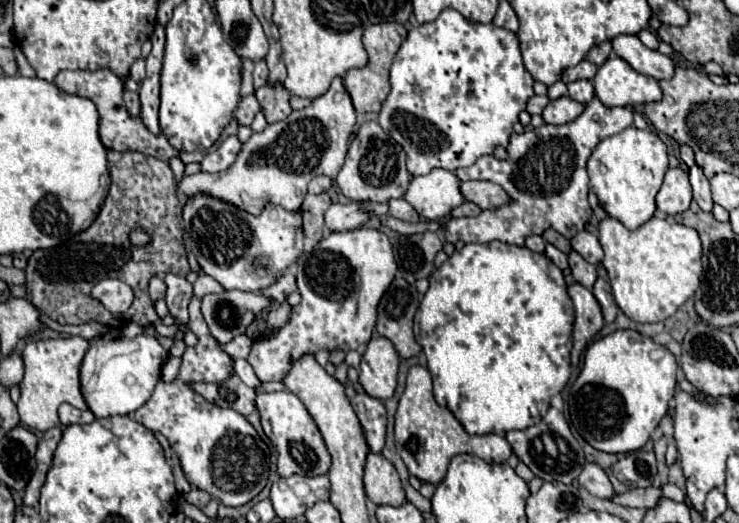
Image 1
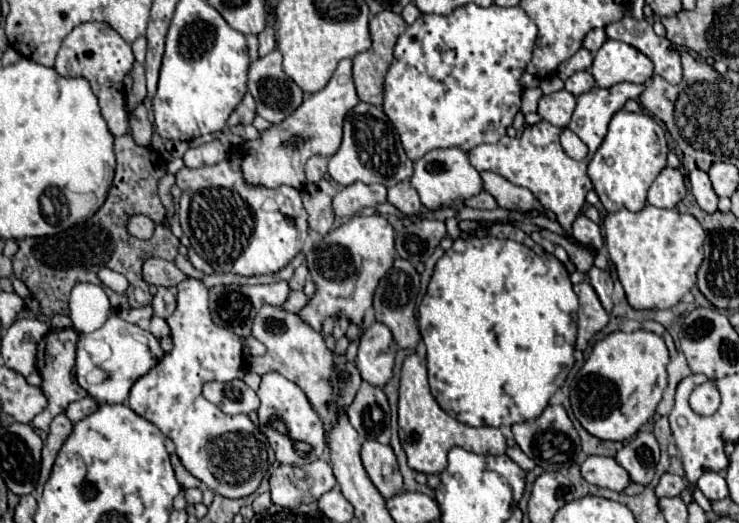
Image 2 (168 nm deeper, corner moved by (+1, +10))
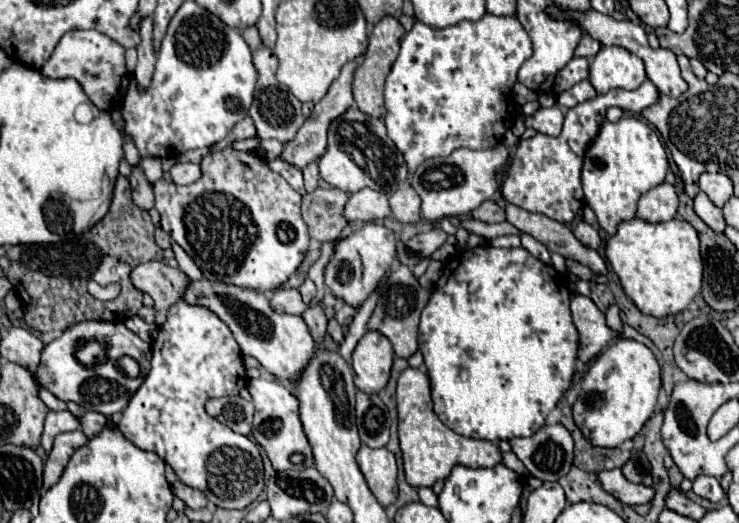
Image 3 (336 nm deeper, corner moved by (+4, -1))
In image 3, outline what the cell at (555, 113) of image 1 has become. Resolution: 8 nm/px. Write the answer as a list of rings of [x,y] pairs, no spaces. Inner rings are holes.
[[[557,104],[551,108],[539,108],[529,120],[525,120],[525,124],[535,128],[539,134],[559,136],[563,128],[563,110]]]

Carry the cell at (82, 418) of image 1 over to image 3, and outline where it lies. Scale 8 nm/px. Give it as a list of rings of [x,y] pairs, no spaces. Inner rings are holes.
[[[83,412],[83,416],[81,416],[81,432],[85,432],[87,438],[95,436],[107,424],[113,424],[113,420],[99,412]]]

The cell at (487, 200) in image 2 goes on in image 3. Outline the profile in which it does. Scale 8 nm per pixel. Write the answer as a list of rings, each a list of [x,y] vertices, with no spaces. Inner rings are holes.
[[[495,200],[483,202],[479,208],[475,208],[471,212],[471,216],[481,220],[481,222],[487,222],[487,224],[495,224],[495,222],[503,222],[505,220],[505,212],[503,212],[501,206],[495,204]]]

